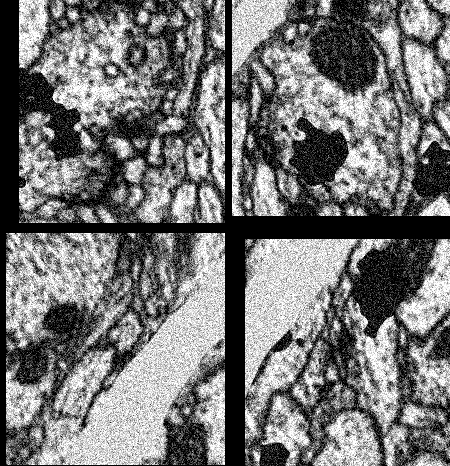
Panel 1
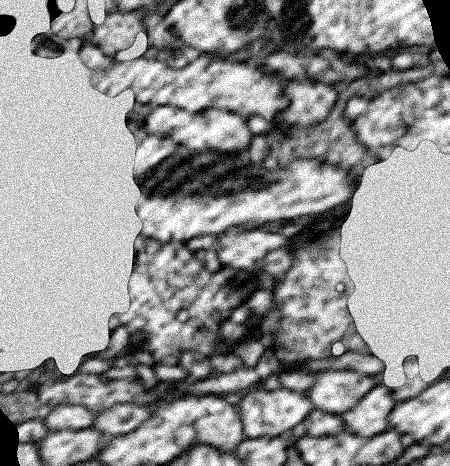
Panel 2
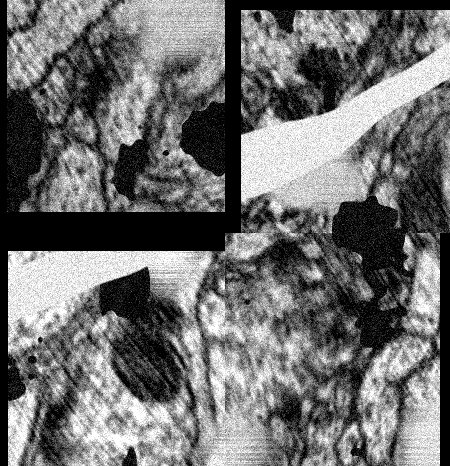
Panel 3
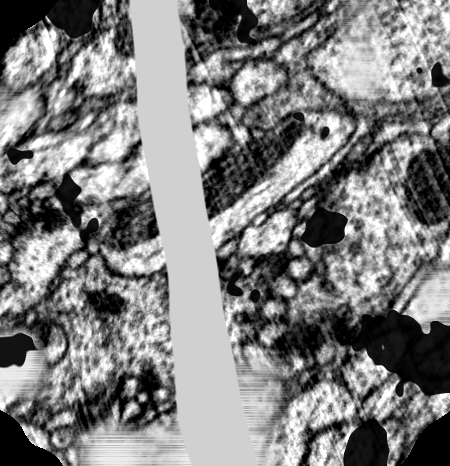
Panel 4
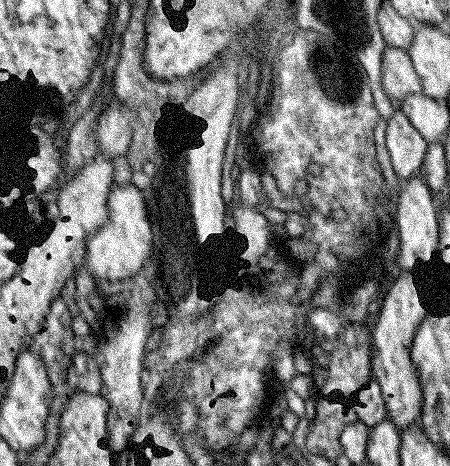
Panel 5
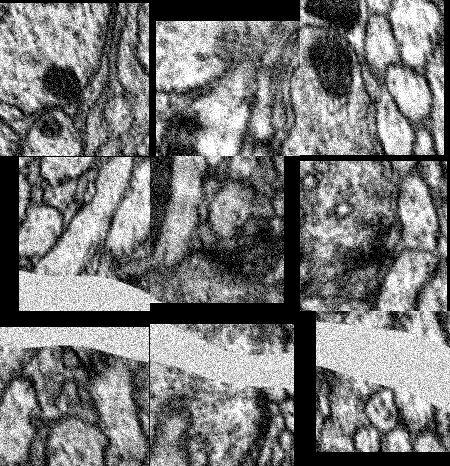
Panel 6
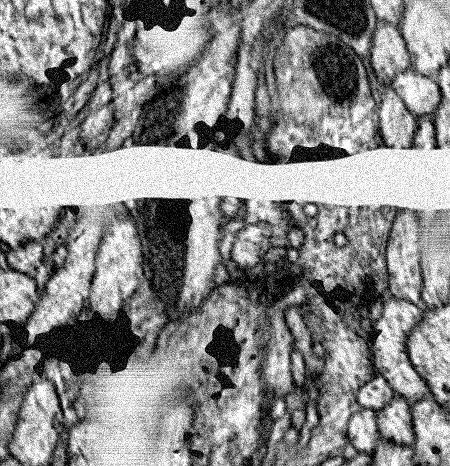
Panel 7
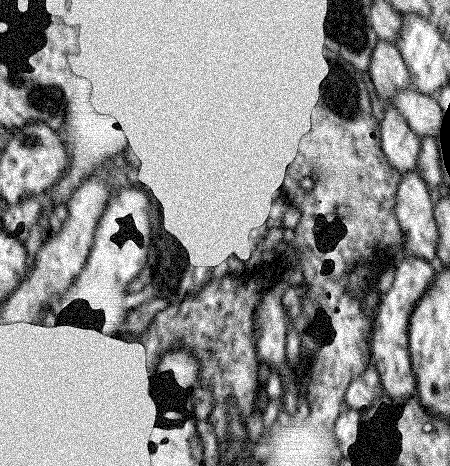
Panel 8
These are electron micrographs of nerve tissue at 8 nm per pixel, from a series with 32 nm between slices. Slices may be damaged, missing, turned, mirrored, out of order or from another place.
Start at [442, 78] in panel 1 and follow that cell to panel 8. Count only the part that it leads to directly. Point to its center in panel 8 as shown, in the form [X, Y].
[388, 69]

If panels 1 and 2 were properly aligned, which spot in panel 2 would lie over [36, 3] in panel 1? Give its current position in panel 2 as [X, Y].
[207, 221]

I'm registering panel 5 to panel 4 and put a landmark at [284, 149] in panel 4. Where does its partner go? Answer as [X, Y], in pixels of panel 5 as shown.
[183, 161]

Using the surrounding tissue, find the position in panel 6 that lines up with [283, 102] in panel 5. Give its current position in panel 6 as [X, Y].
[297, 120]

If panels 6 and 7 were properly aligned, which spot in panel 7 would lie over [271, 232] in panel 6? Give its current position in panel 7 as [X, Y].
[290, 259]

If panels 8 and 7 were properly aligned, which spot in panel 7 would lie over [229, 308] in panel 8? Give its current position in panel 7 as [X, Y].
[231, 322]

